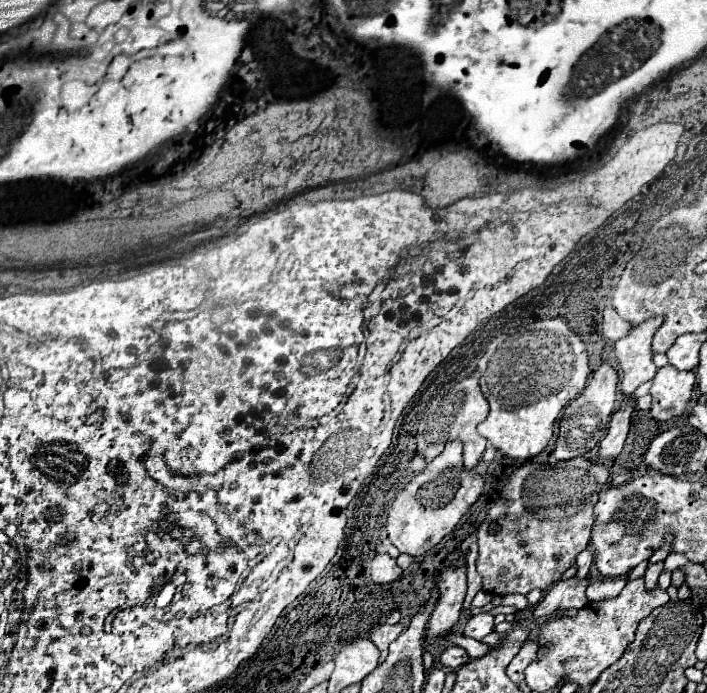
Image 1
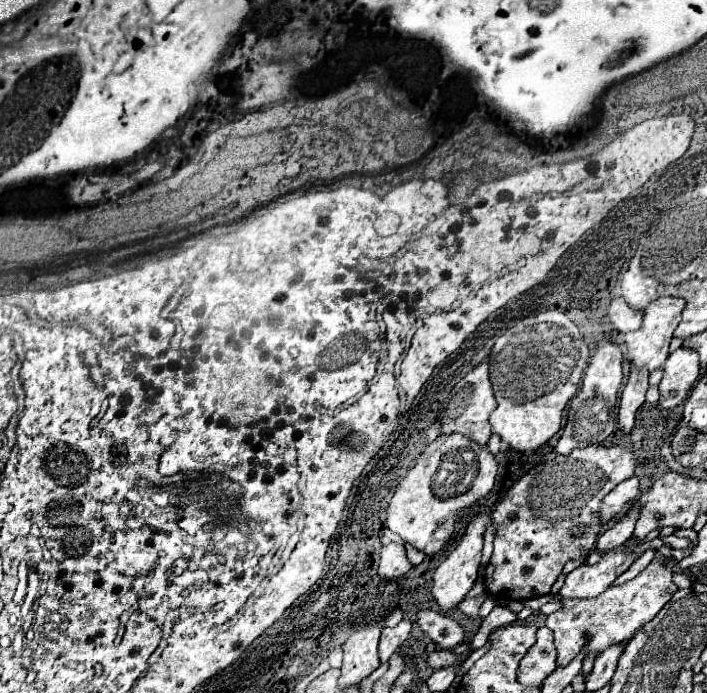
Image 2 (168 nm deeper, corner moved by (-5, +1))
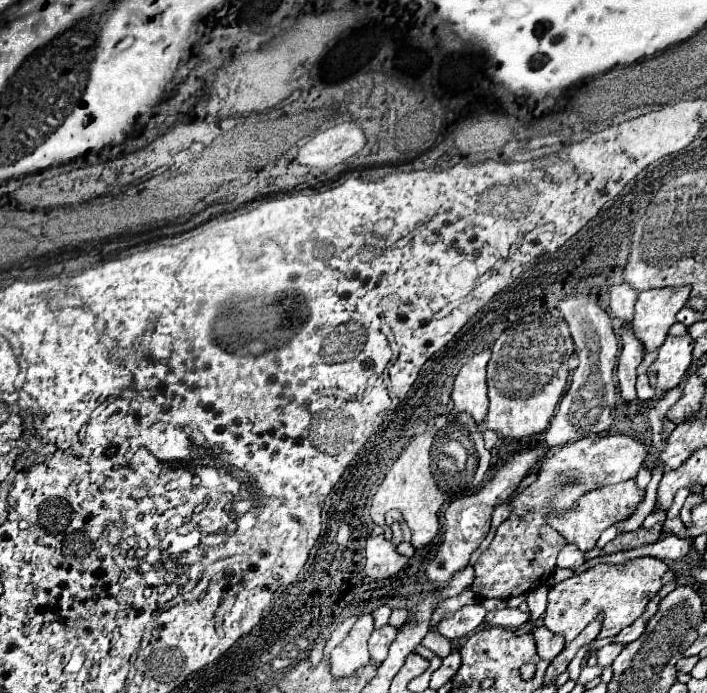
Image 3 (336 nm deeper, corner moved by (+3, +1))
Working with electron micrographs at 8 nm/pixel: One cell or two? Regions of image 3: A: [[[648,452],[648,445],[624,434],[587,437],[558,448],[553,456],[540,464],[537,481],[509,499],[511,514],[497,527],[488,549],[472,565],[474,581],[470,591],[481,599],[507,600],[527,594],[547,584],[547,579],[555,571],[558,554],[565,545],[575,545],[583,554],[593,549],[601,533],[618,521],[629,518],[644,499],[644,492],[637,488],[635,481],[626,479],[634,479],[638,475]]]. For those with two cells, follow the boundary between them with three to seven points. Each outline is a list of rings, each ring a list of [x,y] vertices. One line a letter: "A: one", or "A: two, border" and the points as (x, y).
A: two, border (625, 481), (590, 490), (570, 510), (553, 513), (546, 519), (567, 543)

